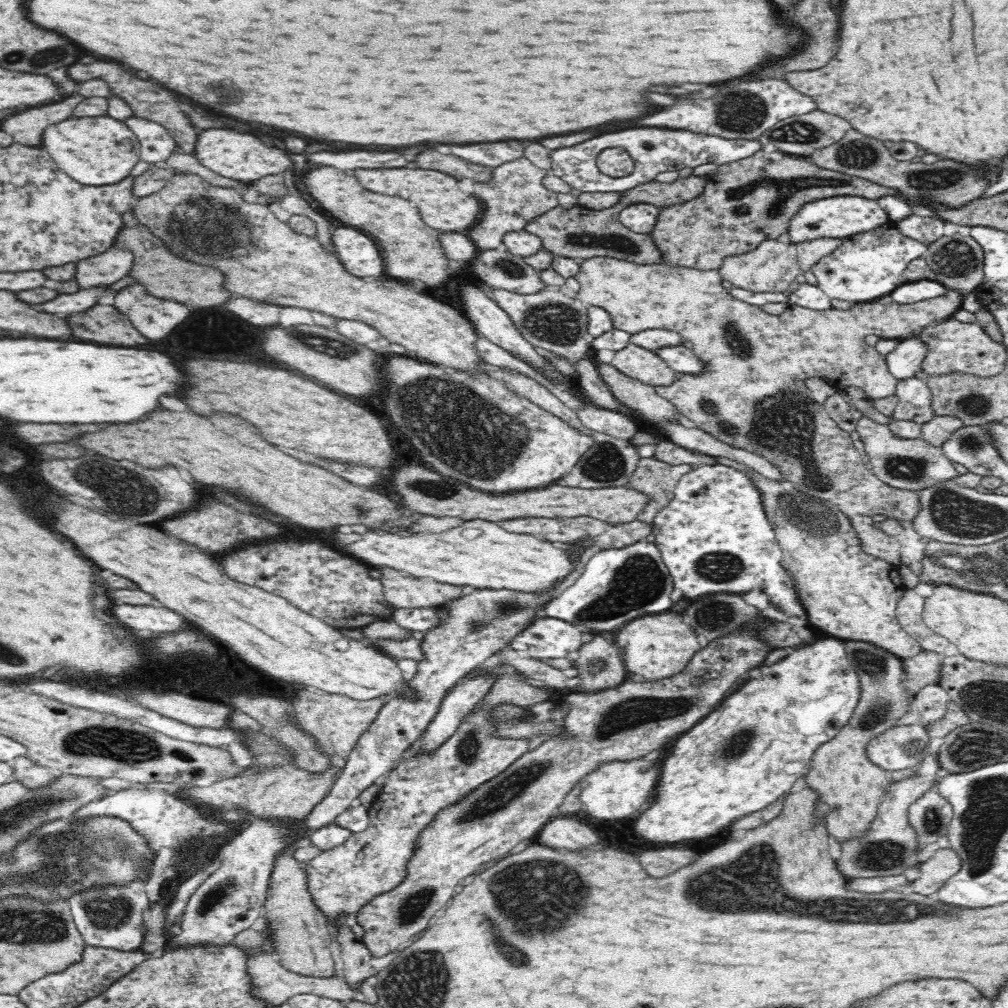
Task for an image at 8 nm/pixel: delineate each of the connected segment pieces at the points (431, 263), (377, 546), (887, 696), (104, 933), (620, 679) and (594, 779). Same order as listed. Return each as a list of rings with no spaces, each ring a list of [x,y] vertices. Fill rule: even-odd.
[[[332,166],[310,170],[304,176],[304,188],[332,218],[354,227],[377,243],[386,274],[394,280],[420,280],[428,286],[446,284],[452,275],[446,272],[448,258],[441,247],[439,232],[420,220],[418,209],[410,201],[362,190],[354,176],[346,176]]]
[[[480,519],[464,521],[444,532],[422,533],[413,527],[398,533],[368,528],[358,532],[336,528],[332,533],[338,546],[370,567],[388,567],[454,586],[540,593],[576,570],[564,546],[532,534],[510,533],[495,522]]]
[[[848,640],[844,641],[844,645],[848,660],[860,678],[860,702],[846,726],[814,752],[812,766],[805,776],[807,786],[820,794],[816,800],[816,819],[824,821],[828,832],[838,838],[838,842],[854,836],[861,837],[875,819],[878,805],[892,781],[889,772],[868,758],[867,746],[873,738],[896,726],[910,710],[914,699],[903,686],[905,670],[900,657],[868,642]]]
[[[147,880],[133,881],[126,886],[78,891],[68,898],[75,925],[86,944],[120,952],[132,952],[141,948],[145,932],[142,914],[148,910],[150,900],[146,894]]]
[[[602,633],[590,634],[588,637],[590,641],[585,639],[583,646],[578,650],[578,658],[572,661],[572,667],[578,671],[578,677],[582,679],[582,685],[574,691],[592,692],[601,691],[610,687],[615,687],[625,682],[626,670],[624,670],[624,662],[622,656],[616,648],[614,640],[610,642],[608,636]]]
[[[645,757],[636,760],[616,760],[606,762],[598,770],[590,772],[578,782],[580,786],[580,800],[583,808],[588,808],[588,814],[602,820],[616,820],[616,818],[628,818],[642,810],[642,806],[650,800],[650,792],[654,790],[656,782],[660,780],[661,767]]]

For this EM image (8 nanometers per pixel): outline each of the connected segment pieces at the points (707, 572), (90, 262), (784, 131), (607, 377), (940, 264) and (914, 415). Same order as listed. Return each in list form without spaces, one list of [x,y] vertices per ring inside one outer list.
[[[717,462],[692,469],[680,478],[675,486],[674,496],[658,511],[652,525],[656,546],[672,575],[673,585],[682,590],[684,597],[692,600],[710,593],[740,594],[762,589],[766,591],[770,604],[777,611],[786,614],[788,620],[808,618],[799,601],[793,578],[781,565],[783,552],[763,509],[761,494],[746,472]]]
[[[108,250],[76,264],[76,282],[80,288],[108,286],[130,272],[132,254],[126,250]]]
[[[816,109],[812,112],[801,114],[797,117],[788,117],[777,122],[771,129],[762,134],[759,139],[765,151],[782,151],[786,152],[786,154],[805,158],[812,155],[816,150],[840,142],[848,130],[851,130],[851,124],[845,118]]]
[[[599,361],[596,362],[602,380],[608,385],[618,402],[628,408],[638,410],[641,417],[658,425],[664,422],[685,422],[689,420],[676,409],[669,400],[662,398],[652,385],[644,384],[635,378],[622,374],[614,366]]]
[[[955,233],[952,236],[940,237],[936,242],[927,246],[927,253],[923,254],[929,268],[936,273],[936,281],[943,284],[947,290],[960,290],[969,292],[975,290],[984,280],[983,248],[970,236]]]
[[[903,378],[897,382],[895,395],[899,398],[892,420],[911,420],[926,424],[934,418],[932,393],[922,378]]]

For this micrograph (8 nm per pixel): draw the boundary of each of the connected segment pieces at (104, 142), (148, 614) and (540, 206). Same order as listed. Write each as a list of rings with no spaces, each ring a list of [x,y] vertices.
[[[70,118],[56,126],[46,128],[44,148],[52,154],[54,162],[80,184],[104,186],[116,184],[130,174],[130,170],[141,161],[140,142],[132,130],[114,118]]]
[[[159,605],[112,606],[112,616],[144,642],[148,639],[168,636],[172,632],[190,630],[188,622],[182,615]]]
[[[521,157],[496,167],[488,182],[474,184],[472,196],[484,205],[484,212],[469,230],[468,237],[478,250],[498,248],[506,232],[522,231],[528,221],[559,205],[557,194],[542,184],[542,179],[549,174],[550,171],[538,168],[530,160]]]

